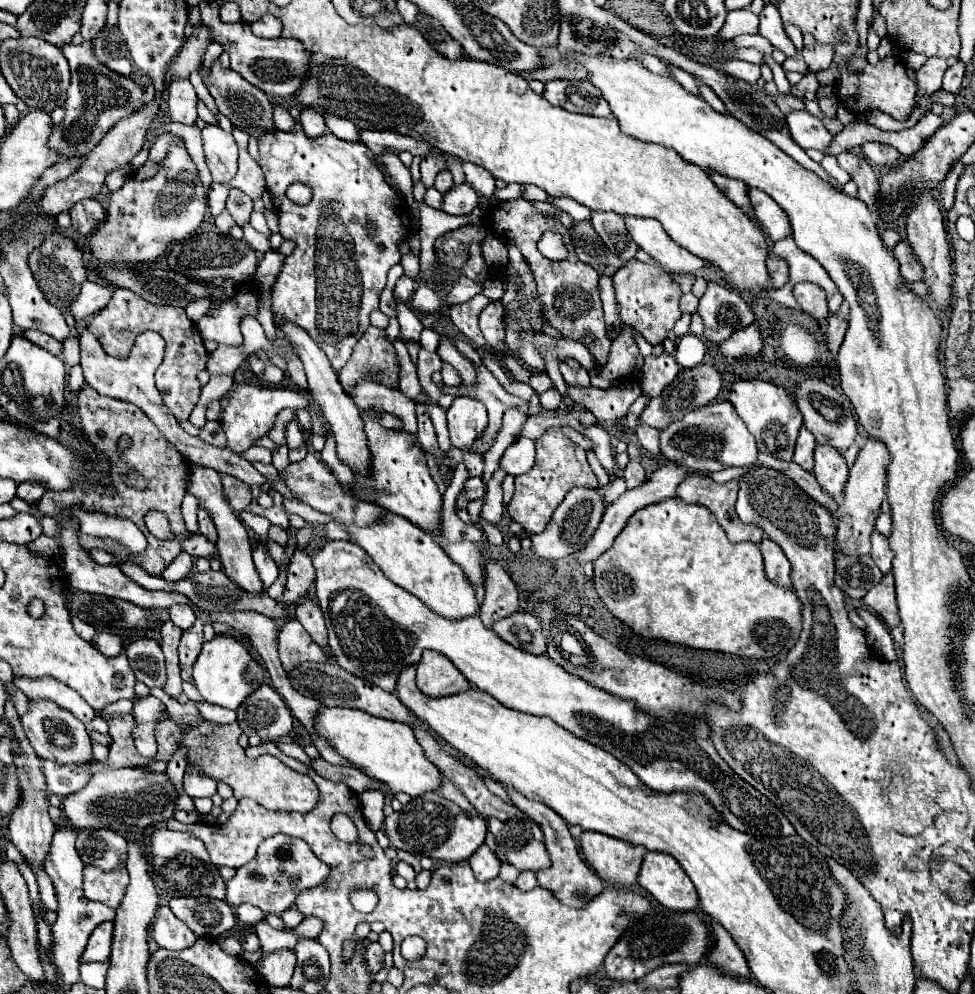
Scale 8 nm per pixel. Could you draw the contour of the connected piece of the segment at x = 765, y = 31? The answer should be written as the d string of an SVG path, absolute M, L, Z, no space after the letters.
M766 4L764 12L760 14L760 34L766 40L770 40L774 48L782 50L786 58L794 58L798 54L792 40L786 36L784 28L782 28L782 18L780 18L778 8L774 4Z

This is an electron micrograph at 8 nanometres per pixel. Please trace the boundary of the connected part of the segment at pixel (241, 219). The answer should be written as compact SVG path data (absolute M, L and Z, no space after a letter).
M232 188L232 190L230 190L230 196L228 196L228 202L226 202L226 210L234 216L234 220L236 220L238 224L244 224L244 222L250 220L252 200L250 200L244 192Z

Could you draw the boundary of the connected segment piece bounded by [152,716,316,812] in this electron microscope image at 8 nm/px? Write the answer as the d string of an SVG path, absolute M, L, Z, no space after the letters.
M164 716L164 720L156 726L156 742L158 742L158 754L152 760L164 760L168 762L174 752L184 744L188 748L188 760L206 776L214 778L216 782L226 782L228 786L234 786L234 798L252 798L260 802L268 810L276 812L308 812L316 804L316 784L292 768L288 768L284 762L280 762L274 756L260 756L260 758L248 758L244 754L244 748L238 744L238 736L242 734L238 724L212 724L208 720L202 720L200 726L196 726L190 734L182 736L180 728L174 720Z

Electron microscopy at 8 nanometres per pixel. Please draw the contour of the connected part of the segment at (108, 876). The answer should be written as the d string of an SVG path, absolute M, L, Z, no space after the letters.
M84 866L84 896L88 900L118 908L122 896L126 894L126 884L128 872L124 866L118 866L110 872L104 872L94 866Z

